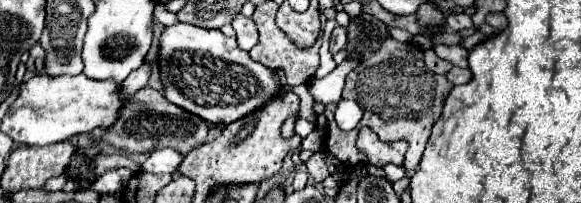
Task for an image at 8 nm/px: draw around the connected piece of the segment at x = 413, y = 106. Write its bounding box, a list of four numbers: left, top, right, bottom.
[325,38,453,170]

